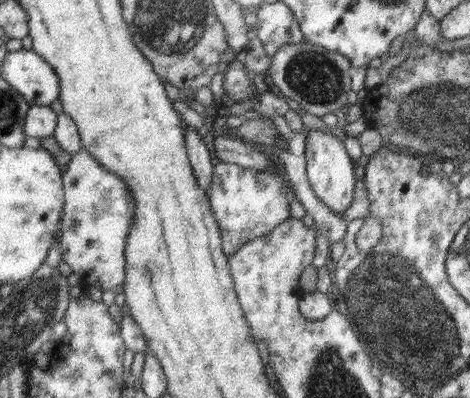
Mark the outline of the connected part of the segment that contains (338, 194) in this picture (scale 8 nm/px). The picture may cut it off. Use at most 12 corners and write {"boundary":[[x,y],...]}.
{"boundary":[[310,130],[306,175],[334,213],[350,207],[353,160],[335,132]]}

